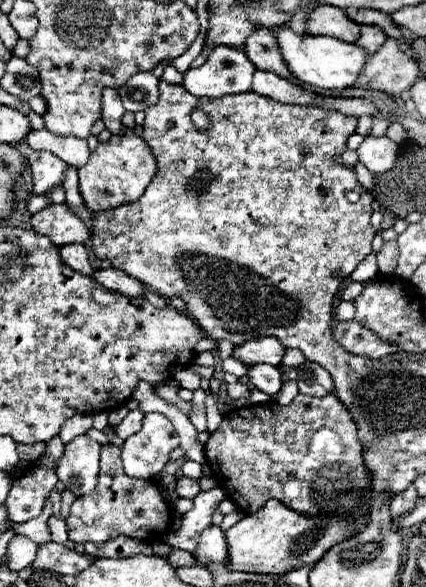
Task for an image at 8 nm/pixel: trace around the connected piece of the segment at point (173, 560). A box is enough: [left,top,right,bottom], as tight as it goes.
[167,550,197,568]

